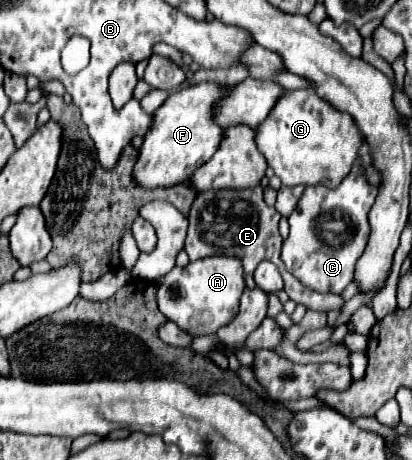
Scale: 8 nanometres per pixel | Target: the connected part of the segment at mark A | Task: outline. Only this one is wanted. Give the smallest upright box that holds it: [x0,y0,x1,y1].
[155,257,245,337]

